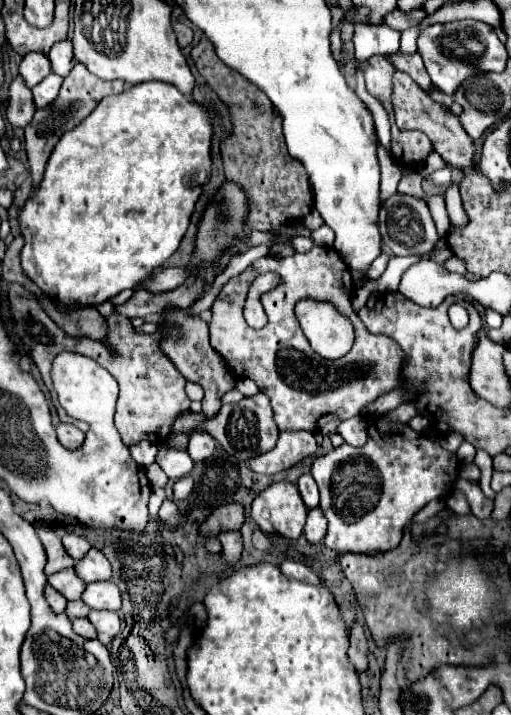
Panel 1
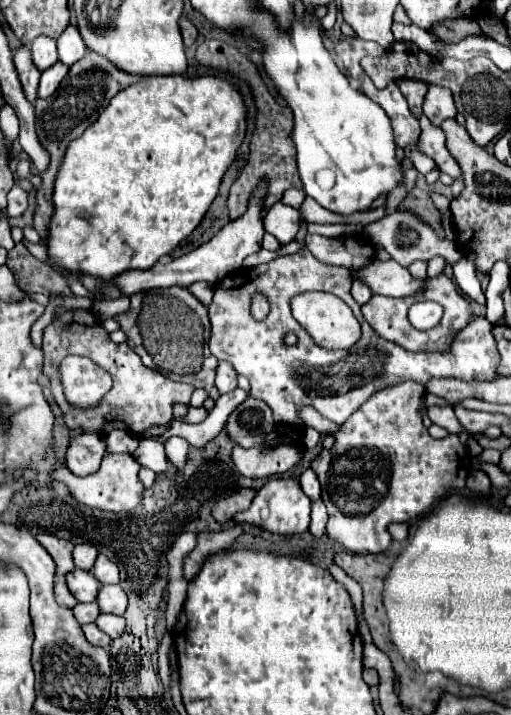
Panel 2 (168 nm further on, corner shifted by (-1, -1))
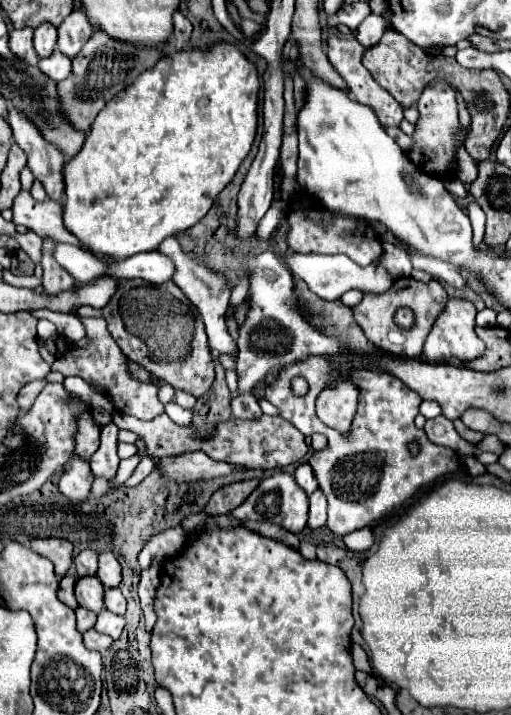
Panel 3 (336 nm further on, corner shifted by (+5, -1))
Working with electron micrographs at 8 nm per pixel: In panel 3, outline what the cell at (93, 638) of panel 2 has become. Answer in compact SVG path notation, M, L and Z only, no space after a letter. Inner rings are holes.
M90 629L90 631L84 633L84 645L86 645L86 649L92 649L92 651L106 651L106 649L110 647L110 643L112 643L112 637L102 635L102 633L94 631L94 629Z

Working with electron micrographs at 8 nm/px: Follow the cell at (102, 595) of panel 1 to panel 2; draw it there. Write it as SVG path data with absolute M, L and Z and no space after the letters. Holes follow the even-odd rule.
M102 585L98 593L98 605L102 613L124 615L128 607L128 597L120 585Z

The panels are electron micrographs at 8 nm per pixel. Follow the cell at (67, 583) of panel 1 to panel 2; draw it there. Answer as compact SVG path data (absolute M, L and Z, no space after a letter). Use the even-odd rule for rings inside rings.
M74 569L72 573L66 575L66 583L68 583L72 595L74 595L80 603L96 601L96 597L98 597L98 589L100 589L100 581L98 581L92 573Z

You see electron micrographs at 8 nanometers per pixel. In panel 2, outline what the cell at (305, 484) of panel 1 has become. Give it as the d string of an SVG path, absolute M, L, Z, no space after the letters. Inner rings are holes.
M306 469L302 475L300 475L300 485L302 485L302 491L312 499L320 499L320 483L318 483L318 477L312 469Z

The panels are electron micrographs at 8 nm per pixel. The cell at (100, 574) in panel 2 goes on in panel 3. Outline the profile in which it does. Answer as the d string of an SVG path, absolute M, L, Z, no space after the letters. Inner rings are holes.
M100 553L98 557L98 573L96 577L104 587L118 587L120 583L120 563L112 553Z

